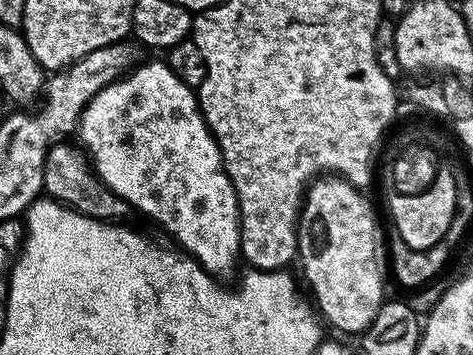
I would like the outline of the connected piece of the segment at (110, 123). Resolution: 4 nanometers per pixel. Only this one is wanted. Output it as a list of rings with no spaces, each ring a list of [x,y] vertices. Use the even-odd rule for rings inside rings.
[[[166,61],[145,62],[101,88],[97,96],[87,101],[77,123],[78,145],[85,151],[94,174],[121,196],[121,200],[128,202],[132,211],[139,213],[140,210],[165,233],[172,234],[174,245],[190,254],[208,274],[231,274],[235,270],[235,261],[238,263],[241,258],[239,201],[223,167],[219,146],[199,110],[196,91],[184,84],[167,67]]]

